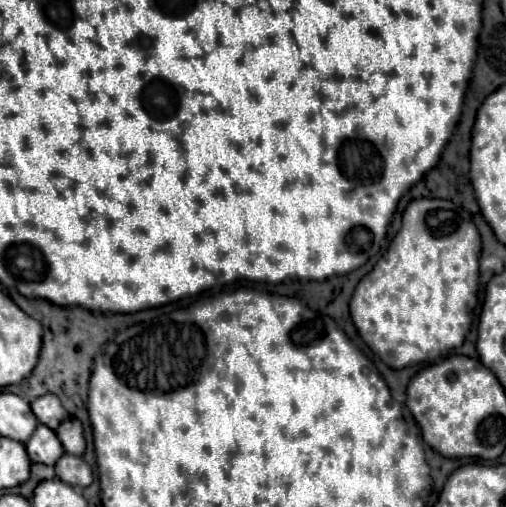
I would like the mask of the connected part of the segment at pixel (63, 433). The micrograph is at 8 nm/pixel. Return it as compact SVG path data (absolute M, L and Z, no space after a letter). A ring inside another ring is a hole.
M65 419L57 429L57 437L65 447L65 453L83 455L85 437L83 437L83 427L81 427L81 423L77 419Z

